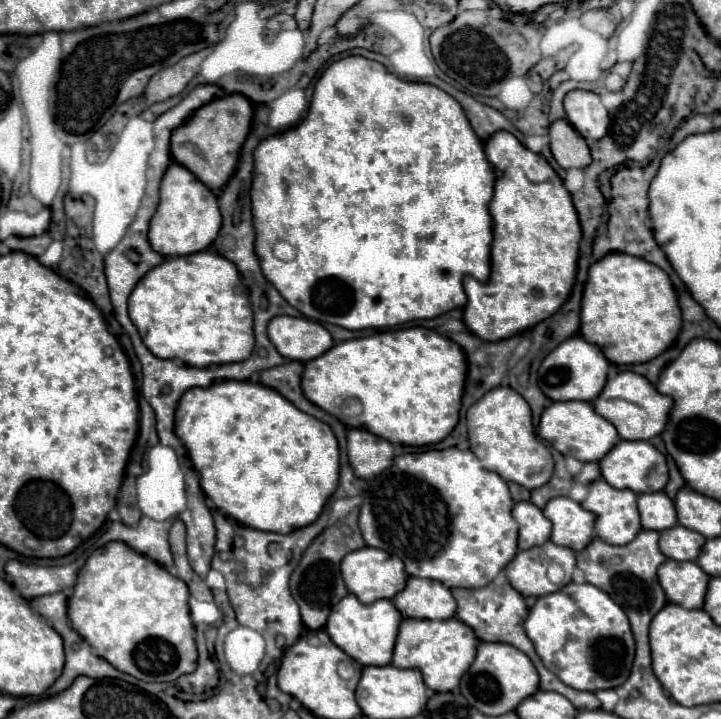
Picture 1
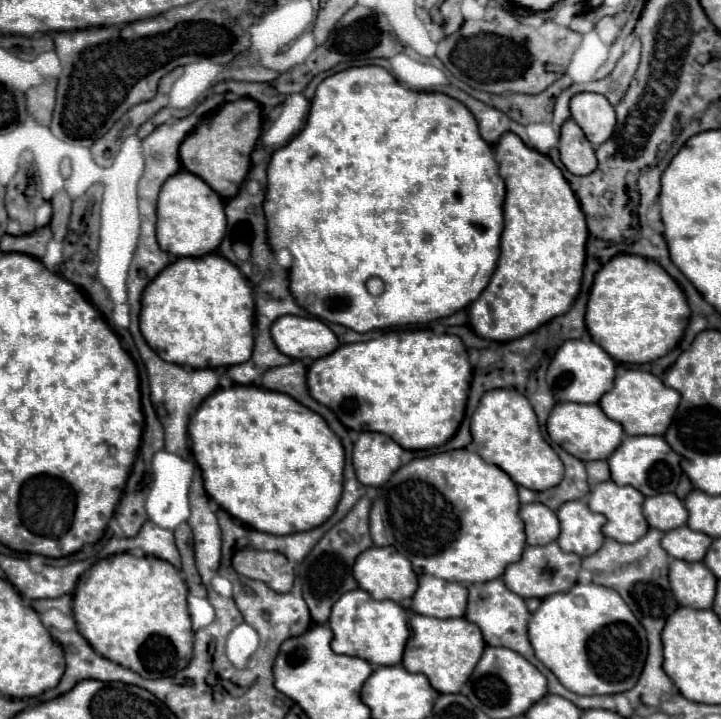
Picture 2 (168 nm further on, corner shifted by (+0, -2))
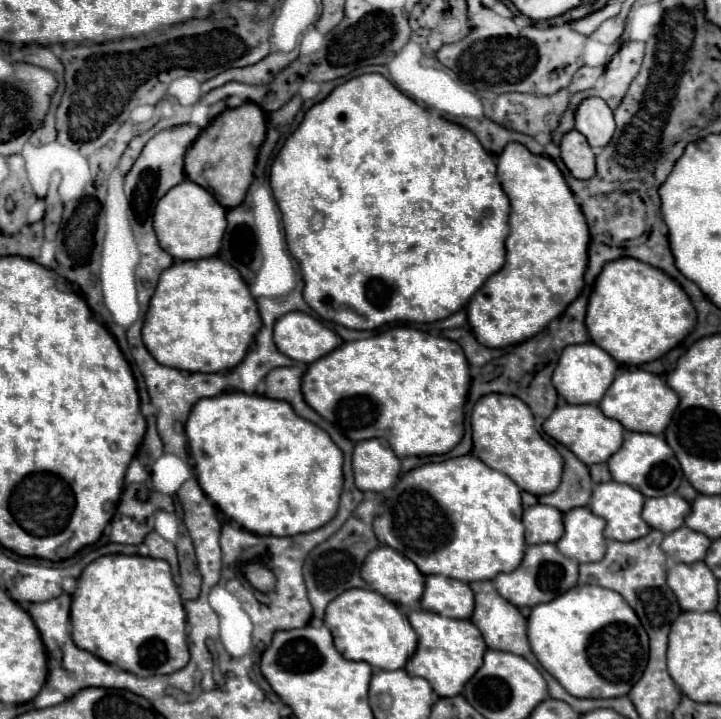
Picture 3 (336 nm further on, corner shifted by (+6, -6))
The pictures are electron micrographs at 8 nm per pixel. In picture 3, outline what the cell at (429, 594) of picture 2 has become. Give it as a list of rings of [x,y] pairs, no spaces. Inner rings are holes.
[[[432,574],[426,578],[420,606],[448,618],[470,618],[474,610],[474,594],[466,582]]]

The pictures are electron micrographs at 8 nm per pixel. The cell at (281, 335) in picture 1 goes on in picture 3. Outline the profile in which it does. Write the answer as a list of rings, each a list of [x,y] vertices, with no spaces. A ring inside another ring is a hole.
[[[288,312],[274,326],[274,342],[282,354],[298,362],[314,362],[338,346],[338,336],[304,312]]]

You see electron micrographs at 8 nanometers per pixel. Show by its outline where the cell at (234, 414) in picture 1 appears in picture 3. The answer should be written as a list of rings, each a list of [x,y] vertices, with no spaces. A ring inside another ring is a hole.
[[[246,392],[202,398],[186,420],[186,436],[202,490],[242,528],[260,536],[292,536],[318,530],[334,518],[344,484],[342,450],[322,428],[300,418],[288,402],[276,402],[268,396]]]

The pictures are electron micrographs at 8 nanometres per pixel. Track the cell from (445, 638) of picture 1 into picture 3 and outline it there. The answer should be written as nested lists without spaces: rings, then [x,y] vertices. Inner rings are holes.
[[[422,608],[410,612],[408,618],[418,634],[418,648],[408,660],[406,672],[428,678],[438,696],[458,696],[464,690],[468,678],[472,678],[472,674],[476,674],[484,662],[482,658],[486,652],[486,642],[480,630],[470,620],[454,620]]]

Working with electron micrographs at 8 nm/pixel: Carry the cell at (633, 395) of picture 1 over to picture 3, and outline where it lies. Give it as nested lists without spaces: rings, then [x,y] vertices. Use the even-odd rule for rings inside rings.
[[[640,368],[622,370],[608,388],[608,394],[604,394],[600,402],[600,410],[608,418],[616,418],[626,430],[648,432],[648,434],[664,434],[676,406],[678,406],[678,394],[672,388],[668,388],[656,374]]]

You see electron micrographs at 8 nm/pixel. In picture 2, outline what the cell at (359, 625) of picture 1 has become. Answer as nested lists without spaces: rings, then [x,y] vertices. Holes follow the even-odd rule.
[[[356,588],[352,592],[342,594],[342,598],[334,604],[334,610],[330,614],[328,626],[334,632],[334,638],[330,642],[332,650],[336,654],[356,656],[372,666],[394,666],[402,662],[402,650],[410,636],[410,630],[406,626],[406,610],[392,600],[374,600],[368,592]]]

